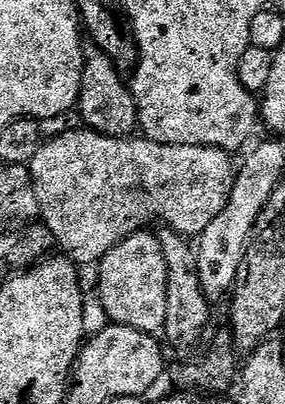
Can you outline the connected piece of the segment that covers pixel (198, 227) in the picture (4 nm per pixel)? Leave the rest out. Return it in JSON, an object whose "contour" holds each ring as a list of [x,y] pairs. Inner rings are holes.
{"contour":[[[79,127],[79,132],[62,132],[59,136],[54,136],[45,141],[29,162],[30,177],[34,183],[34,197],[38,200],[38,211],[40,213],[41,223],[48,226],[48,230],[54,235],[55,245],[65,255],[69,256],[75,264],[85,266],[97,265],[108,254],[108,250],[112,250],[124,238],[128,238],[134,232],[141,232],[147,227],[146,220],[162,220],[165,227],[172,229],[174,232],[180,233],[181,236],[187,238],[197,238],[202,235],[204,230],[208,230],[208,225],[216,219],[216,214],[220,214],[220,210],[224,210],[224,206],[228,206],[228,198],[232,194],[232,186],[234,185],[234,177],[236,175],[236,164],[233,164],[231,153],[222,151],[221,148],[205,148],[200,146],[180,146],[179,144],[158,144],[154,140],[145,138],[119,138],[116,136],[105,136],[99,132],[92,132],[89,128]]]}

